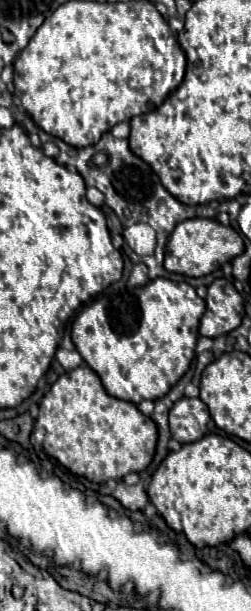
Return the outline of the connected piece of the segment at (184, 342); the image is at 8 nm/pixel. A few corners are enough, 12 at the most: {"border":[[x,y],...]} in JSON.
{"border":[[155,278],[71,326],[105,390],[157,400],[189,370],[205,300]]}

